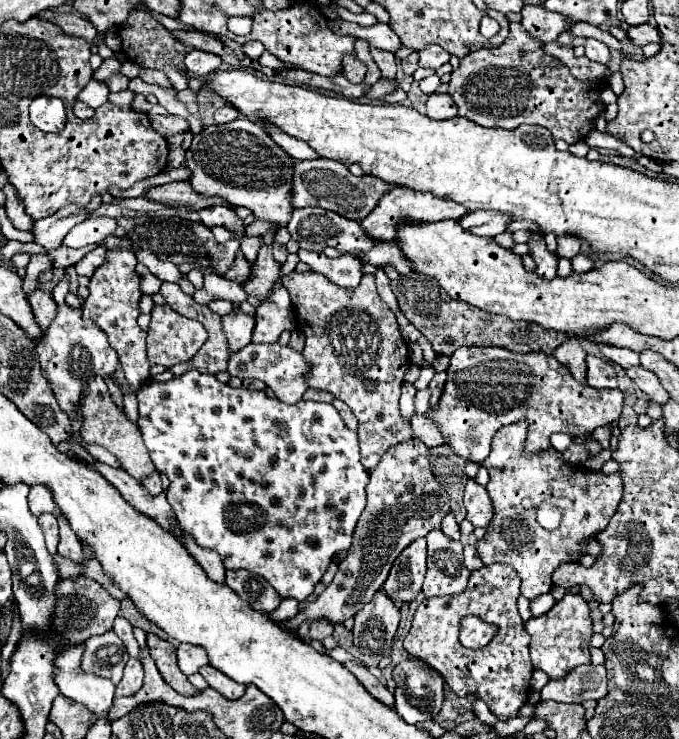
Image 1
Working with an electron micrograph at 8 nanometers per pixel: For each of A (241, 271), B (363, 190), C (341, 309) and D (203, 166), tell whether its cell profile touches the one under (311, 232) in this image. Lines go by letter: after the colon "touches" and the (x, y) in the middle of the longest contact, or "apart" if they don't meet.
A: apart
B: touches (329, 210)
C: apart
D: touches (290, 218)

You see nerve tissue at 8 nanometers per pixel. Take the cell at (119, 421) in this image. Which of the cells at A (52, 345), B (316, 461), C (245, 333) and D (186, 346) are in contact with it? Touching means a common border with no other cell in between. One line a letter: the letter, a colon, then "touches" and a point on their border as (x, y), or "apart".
A: touches (94, 375)
B: touches (146, 446)
C: apart
D: apart

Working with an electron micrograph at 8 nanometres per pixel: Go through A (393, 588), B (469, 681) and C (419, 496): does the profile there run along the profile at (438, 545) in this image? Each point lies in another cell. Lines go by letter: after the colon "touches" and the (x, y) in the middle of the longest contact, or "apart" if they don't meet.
A: touches (426, 563)
B: touches (452, 594)
C: touches (431, 530)

